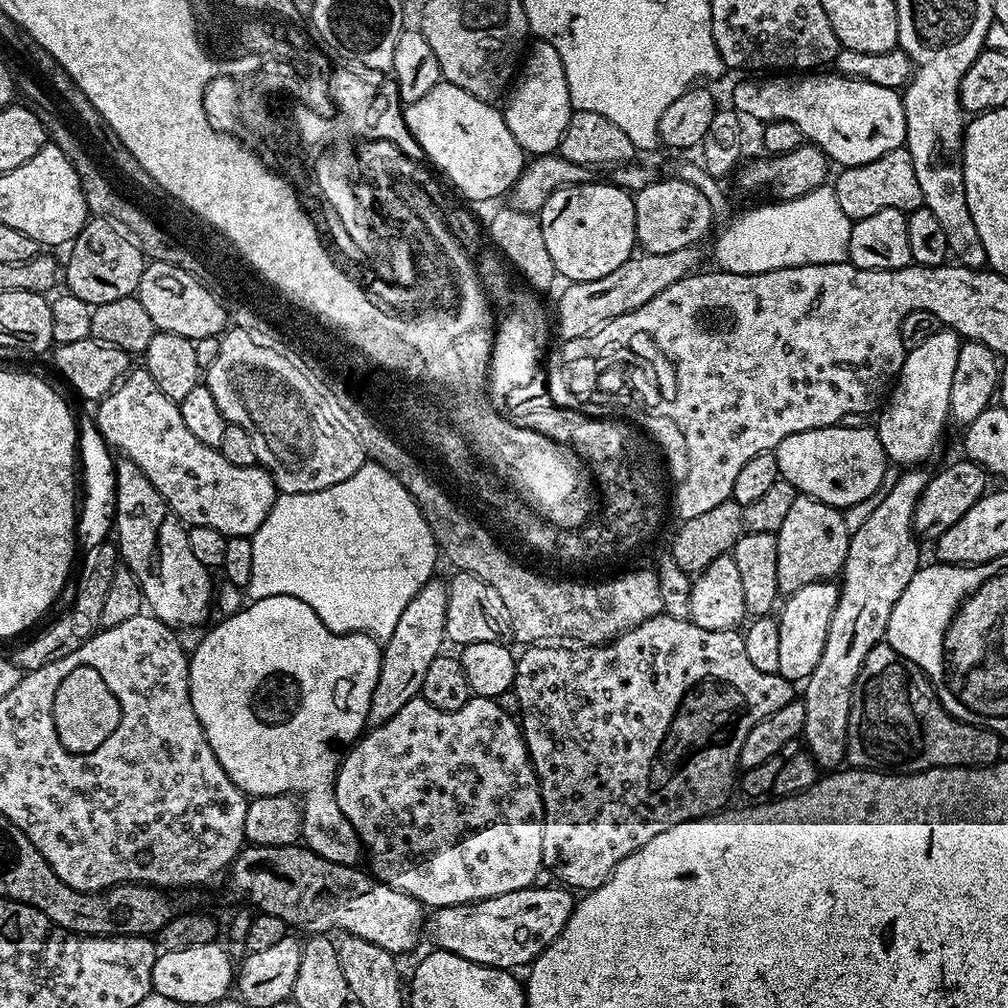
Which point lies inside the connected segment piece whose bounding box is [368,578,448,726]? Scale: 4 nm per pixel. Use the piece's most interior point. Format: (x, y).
(405, 656)

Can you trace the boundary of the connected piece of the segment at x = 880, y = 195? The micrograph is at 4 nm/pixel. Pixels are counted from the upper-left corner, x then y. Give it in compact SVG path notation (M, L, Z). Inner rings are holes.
M907 147L890 150L882 154L882 158L874 158L874 162L844 168L841 173L834 181L838 206L842 206L842 214L846 214L853 222L870 218L870 214L878 214L878 210L899 208L907 214L923 205L922 189L918 187L918 177L914 175L914 162Z

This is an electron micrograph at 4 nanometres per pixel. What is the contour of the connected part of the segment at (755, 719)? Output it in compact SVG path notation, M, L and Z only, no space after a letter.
M665 614L650 618L646 622L642 622L637 628L632 628L629 632L623 632L617 636L615 640L610 640L606 644L598 644L595 646L568 646L572 648L560 648L564 646L528 646L523 649L524 653L516 656L516 673L514 674L514 682L511 691L516 692L516 704L520 707L518 711L518 723L521 732L524 733L524 744L528 748L528 756L532 759L532 767L536 769L536 779L540 781L540 793L542 794L542 802L544 803L544 833L542 834L542 858L544 859L543 867L548 868L557 876L561 885L567 886L569 889L591 890L602 886L602 882L608 880L608 875L614 870L614 866L618 866L618 862L622 862L622 858L626 858L630 854L634 854L634 850L638 850L642 846L646 846L646 842L650 842L650 838L655 838L657 834L662 834L662 830L670 830L670 826L678 826L678 822L686 822L687 820L700 820L704 816L710 816L719 813L725 807L724 804L731 794L732 788L734 792L734 781L738 776L738 765L740 762L740 751L742 750L742 742L746 742L746 734L750 734L750 730L754 730L754 726L758 726L758 722L762 722L762 718L766 718L770 714L774 714L778 710L782 710L782 706L793 703L792 688L793 681L786 679L779 672L774 674L762 674L762 670L758 670L750 663L750 657L746 655L746 646L744 645L743 635L736 628L727 628L726 630L706 630L702 626L693 624L691 619L679 620L676 617L670 617Z

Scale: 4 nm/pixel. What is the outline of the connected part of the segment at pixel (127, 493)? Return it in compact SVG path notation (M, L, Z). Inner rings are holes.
M133 460L115 461L116 514L114 536L123 567L134 574L151 615L173 630L192 628L214 612L213 573L194 558L188 541L189 529L180 517L170 514L168 503L154 490L150 478Z

